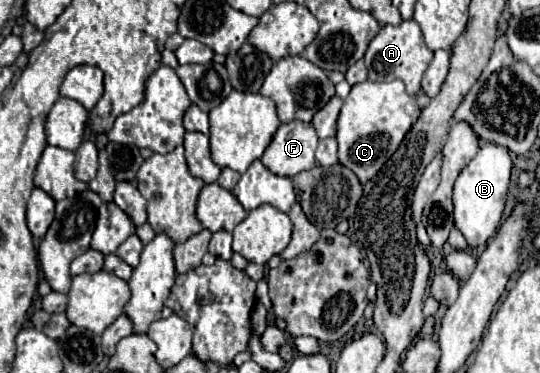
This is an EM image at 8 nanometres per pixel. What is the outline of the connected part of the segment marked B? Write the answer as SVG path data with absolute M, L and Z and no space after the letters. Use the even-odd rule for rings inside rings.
M484 144L478 154L462 168L454 184L454 224L464 234L470 248L484 246L490 236L496 234L504 204L506 192L510 186L510 170L512 160L504 146Z

